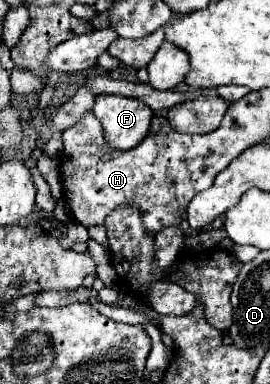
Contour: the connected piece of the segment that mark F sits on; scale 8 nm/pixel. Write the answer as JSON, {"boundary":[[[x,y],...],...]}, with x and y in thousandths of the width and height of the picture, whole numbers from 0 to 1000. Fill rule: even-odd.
{"boundary":[[[363,247],[348,299],[370,310],[407,383],[452,393],[504,383],[548,352],[570,305],[548,273],[459,247]]]}

